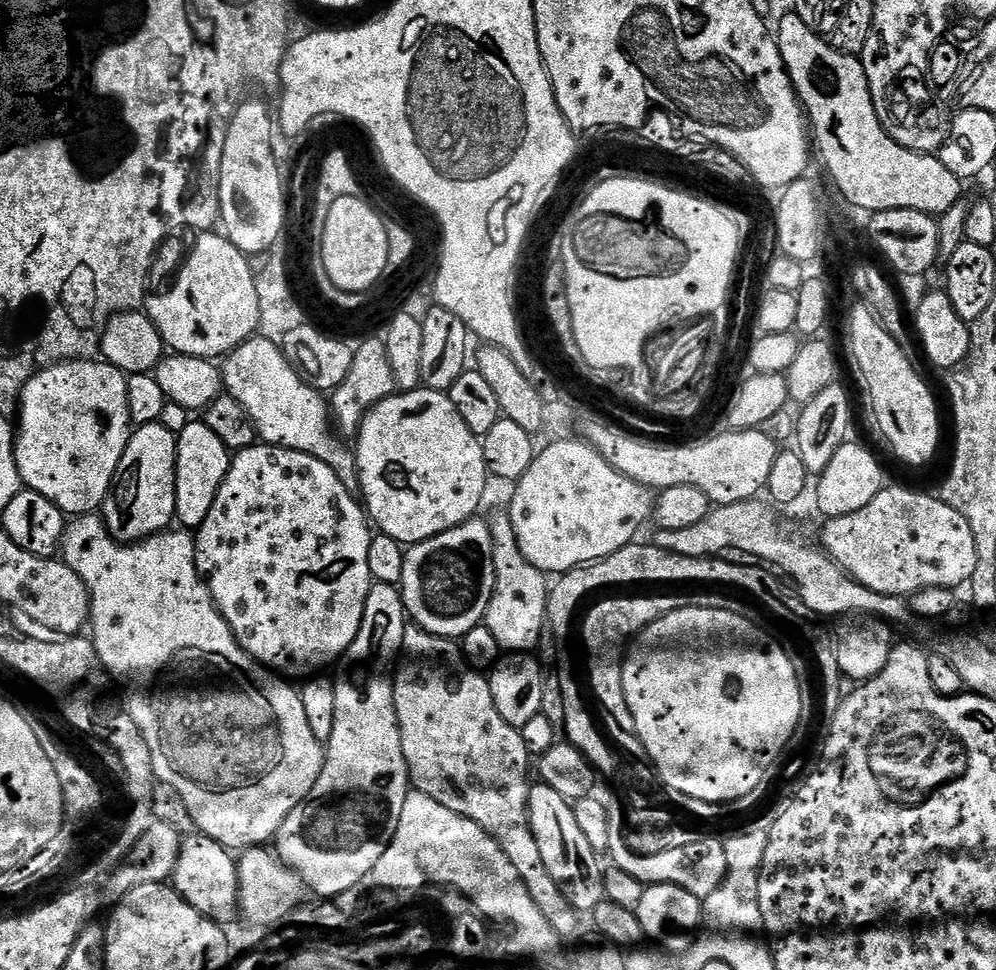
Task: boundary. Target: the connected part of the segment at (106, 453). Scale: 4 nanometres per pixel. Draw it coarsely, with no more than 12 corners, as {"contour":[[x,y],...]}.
{"contour":[[100,358],[30,377],[23,487],[69,517],[103,509],[134,425]]}

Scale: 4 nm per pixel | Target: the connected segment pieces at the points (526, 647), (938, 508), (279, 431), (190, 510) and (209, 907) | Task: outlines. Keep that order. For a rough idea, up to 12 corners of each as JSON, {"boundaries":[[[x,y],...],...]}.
{"boundaries":[[[491,517],[494,594],[484,623],[505,653],[535,653],[549,577]],[[912,488],[825,519],[862,586],[904,598],[974,574],[966,518]],[[257,334],[223,361],[263,443],[326,462],[359,493],[329,401]],[[204,424],[176,437],[176,514],[206,522],[233,453]],[[208,836],[180,845],[171,887],[228,926],[240,911],[237,857]]]}

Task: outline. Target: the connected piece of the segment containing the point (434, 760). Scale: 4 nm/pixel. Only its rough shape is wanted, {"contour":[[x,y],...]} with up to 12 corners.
{"contour":[[408,626],[411,787],[477,824],[564,942],[528,817],[530,755],[455,639]]}

